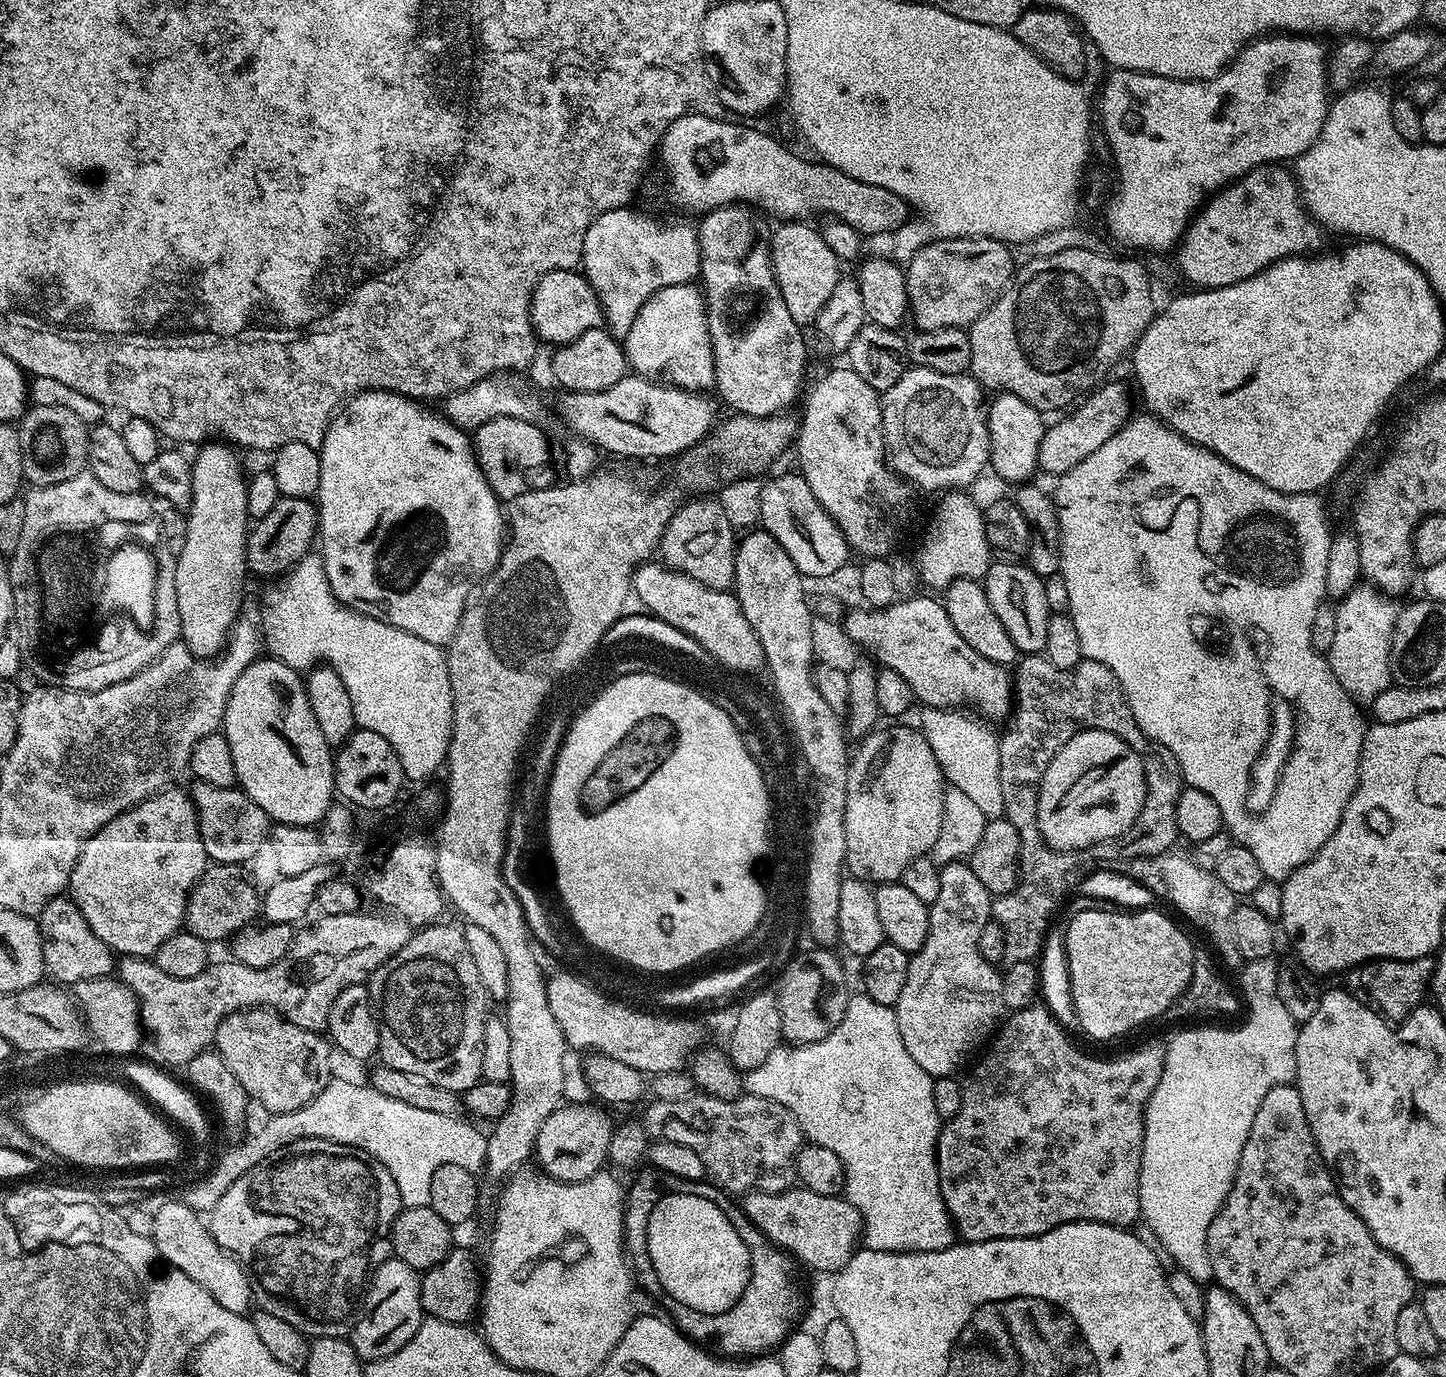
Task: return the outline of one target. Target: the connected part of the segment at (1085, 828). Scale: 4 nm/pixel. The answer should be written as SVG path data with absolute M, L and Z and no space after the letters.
M1086 730L1079 732L1069 738L1064 745L1054 754L1054 758L1050 762L1050 766L1046 766L1046 770L1042 774L1042 782L1040 783L1040 793L1038 794L1038 806L1036 807L1036 817L1038 818L1038 826L1040 833L1044 838L1044 843L1049 848L1056 848L1060 852L1069 854L1077 854L1083 848L1092 848L1095 844L1101 846L1107 845L1109 842L1116 842L1123 837L1125 832L1132 828L1132 823L1138 818L1138 814L1144 805L1144 795L1146 794L1146 782L1144 781L1144 758L1122 738L1118 738L1114 734L1110 734L1106 730Z

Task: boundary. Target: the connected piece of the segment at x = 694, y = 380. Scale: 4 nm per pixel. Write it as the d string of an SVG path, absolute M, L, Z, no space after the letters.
M695 283L666 286L638 310L634 326L622 338L624 357L633 373L659 378L687 392L707 391L715 385L714 354L710 346L708 309Z

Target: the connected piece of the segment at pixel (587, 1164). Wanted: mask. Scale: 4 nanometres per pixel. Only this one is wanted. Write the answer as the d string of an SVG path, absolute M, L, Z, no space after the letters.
M568 1102L554 1110L546 1122L542 1122L542 1130L538 1130L536 1139L534 1160L540 1163L537 1164L539 1171L545 1176L562 1182L582 1182L605 1167L614 1120L604 1113L607 1111L603 1107L595 1107Z

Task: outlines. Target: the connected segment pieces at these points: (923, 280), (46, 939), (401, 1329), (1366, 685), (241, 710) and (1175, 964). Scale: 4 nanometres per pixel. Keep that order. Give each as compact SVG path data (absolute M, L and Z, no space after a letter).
M967 236L949 240L931 240L918 254L907 261L904 277L908 295L908 311L911 319L916 319L915 327L919 331L942 330L943 328L964 328L986 311L997 296L1009 287L1012 276L1013 249L1003 240L989 236Z
M67 895L55 896L40 911L38 923L44 951L44 970L57 985L71 986L83 980L102 978L113 971L112 949L102 942L102 938L98 938L98 934L94 934L94 930L90 930L90 922L82 918L82 910L78 910L76 903Z
M389 1258L373 1271L360 1319L350 1333L350 1339L361 1361L381 1360L394 1354L394 1350L402 1350L425 1319L424 1307L420 1305L420 1276L416 1269L406 1266L406 1262Z
M1358 584L1335 607L1334 637L1326 653L1328 664L1337 682L1353 699L1366 704L1392 684L1389 646L1400 609L1399 603L1392 600L1395 599L1373 585Z
M257 658L253 664L246 666L246 670L238 674L238 682L234 682L228 696L222 731L226 742L230 742L238 787L254 803L262 806L262 810L266 810L269 821L276 824L319 825L326 810L334 802L334 752L326 738L322 738L322 730L318 730L301 673L275 658Z
M1090 906L1080 912L1064 934L1065 954L1068 956L1072 1004L1076 1008L1079 1031L1096 1040L1112 1040L1147 1020L1163 1017L1164 1011L1184 995L1192 977L1194 944L1168 916L1155 910L1109 910Z

